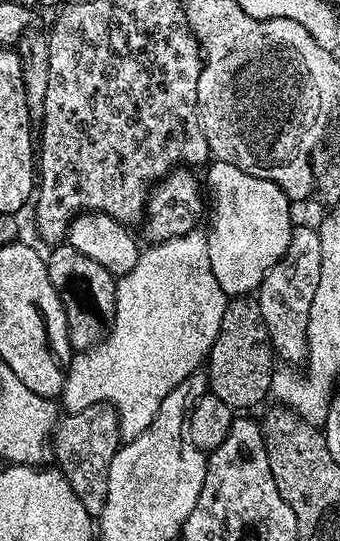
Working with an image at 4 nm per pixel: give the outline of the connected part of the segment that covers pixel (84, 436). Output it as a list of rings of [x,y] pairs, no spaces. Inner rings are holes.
[[[91,404],[86,406],[86,410],[67,413],[55,427],[55,459],[60,460],[59,467],[66,470],[82,506],[86,506],[94,518],[98,518],[102,514],[102,506],[106,506],[110,462],[114,462],[114,454],[120,449],[121,443],[120,419],[111,404]]]

